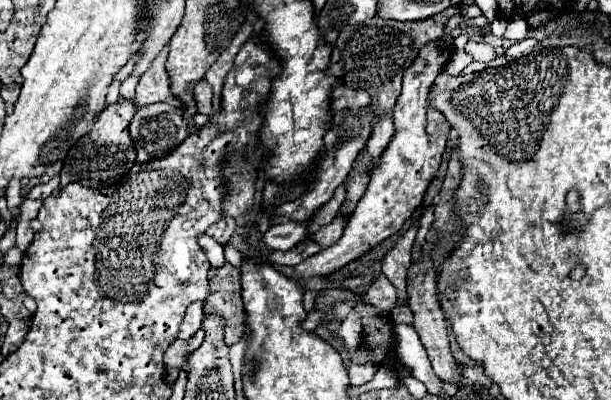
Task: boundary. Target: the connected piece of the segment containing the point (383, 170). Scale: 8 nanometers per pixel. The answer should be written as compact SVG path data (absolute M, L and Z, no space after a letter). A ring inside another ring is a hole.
M434 41L434 43L428 43L426 47L422 47L416 61L410 65L410 69L406 69L406 75L402 79L402 93L394 105L396 131L370 175L366 195L362 195L362 199L358 201L358 207L350 215L344 235L332 247L320 251L318 255L312 255L310 259L304 259L300 265L294 267L294 271L300 279L326 277L326 275L342 269L350 261L356 261L366 251L376 247L380 241L394 235L404 225L404 221L414 213L414 209L422 203L422 197L440 167L442 153L444 153L448 133L450 133L450 123L436 109L431 108L428 101L428 91L430 91L440 69L445 67L448 57L450 57L450 49L446 49L446 47L442 49ZM434 135L438 139L446 137L444 143L440 145L440 141L436 141Z

